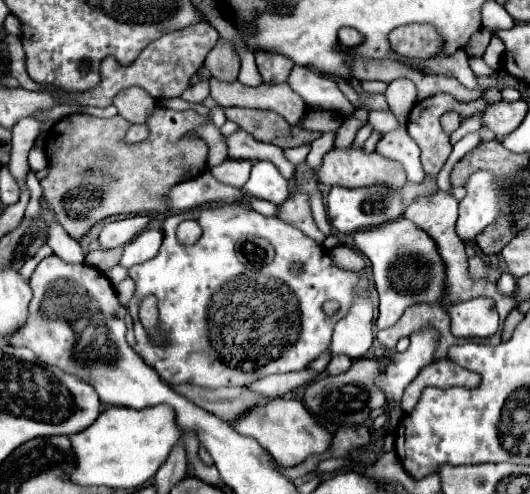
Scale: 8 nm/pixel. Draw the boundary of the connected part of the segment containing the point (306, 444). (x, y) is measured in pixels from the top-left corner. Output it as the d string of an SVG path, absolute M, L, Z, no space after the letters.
M272 398L266 404L258 404L232 420L232 428L238 434L250 436L258 440L258 444L282 466L296 466L304 462L310 454L320 454L330 446L330 432L324 430L316 420L312 420L312 414L306 410L306 406L298 400L284 400L284 398Z

